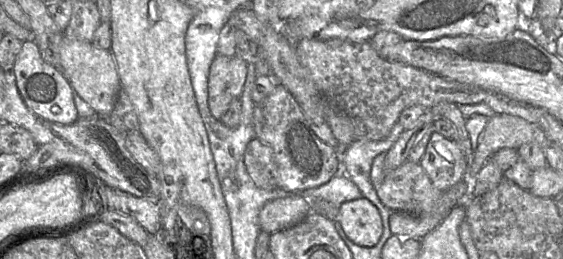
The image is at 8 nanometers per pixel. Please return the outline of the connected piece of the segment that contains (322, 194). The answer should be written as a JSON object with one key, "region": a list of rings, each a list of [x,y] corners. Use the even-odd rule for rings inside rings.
{"region":[[[334,176],[327,183],[299,194],[308,201],[324,200],[336,206],[362,197],[359,188],[347,176]]]}

